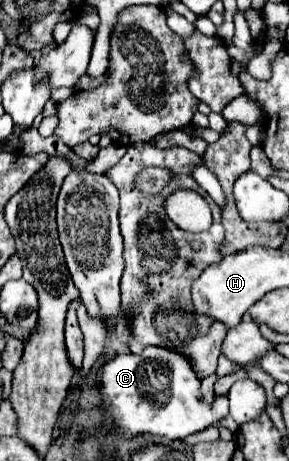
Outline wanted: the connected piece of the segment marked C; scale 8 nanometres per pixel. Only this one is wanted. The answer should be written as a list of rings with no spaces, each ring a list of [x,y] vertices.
[[[160,347],[144,349],[142,355],[128,353],[114,357],[102,365],[102,375],[96,385],[102,393],[106,413],[112,419],[112,429],[126,439],[136,439],[140,433],[184,439],[228,415],[228,397],[216,397],[212,405],[202,405],[200,379],[186,357]]]

